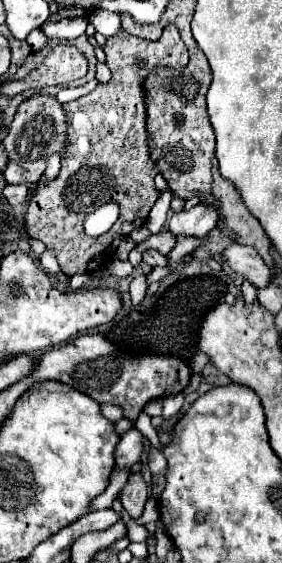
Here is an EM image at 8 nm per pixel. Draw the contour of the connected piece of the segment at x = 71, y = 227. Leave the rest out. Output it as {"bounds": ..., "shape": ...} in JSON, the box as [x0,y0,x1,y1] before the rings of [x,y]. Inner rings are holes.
{"bounds":[25,24,189,276],"shape":[[[173,24],[165,26],[163,34],[159,40],[151,42],[145,38],[131,36],[129,32],[121,30],[121,34],[115,34],[109,38],[103,46],[103,52],[107,56],[107,66],[111,70],[111,80],[107,84],[97,84],[93,92],[87,96],[67,102],[65,104],[65,114],[69,118],[69,146],[65,148],[65,154],[61,154],[61,170],[55,180],[41,178],[37,188],[33,190],[27,206],[25,206],[25,230],[31,238],[45,242],[51,246],[57,254],[57,262],[63,270],[63,274],[73,276],[73,274],[91,274],[103,266],[107,266],[115,258],[115,250],[123,238],[129,236],[131,230],[143,226],[147,222],[149,210],[153,208],[157,200],[157,190],[153,178],[157,176],[157,166],[149,158],[149,148],[147,148],[147,128],[145,128],[145,90],[143,90],[143,80],[149,74],[151,68],[155,66],[171,66],[171,68],[183,68],[185,62],[189,60],[187,48],[183,40],[179,38],[179,32]],[[115,200],[119,204],[121,216],[119,220],[111,226],[109,232],[105,232],[99,238],[91,238],[83,232],[83,220],[89,212],[97,210],[101,204]]]}

